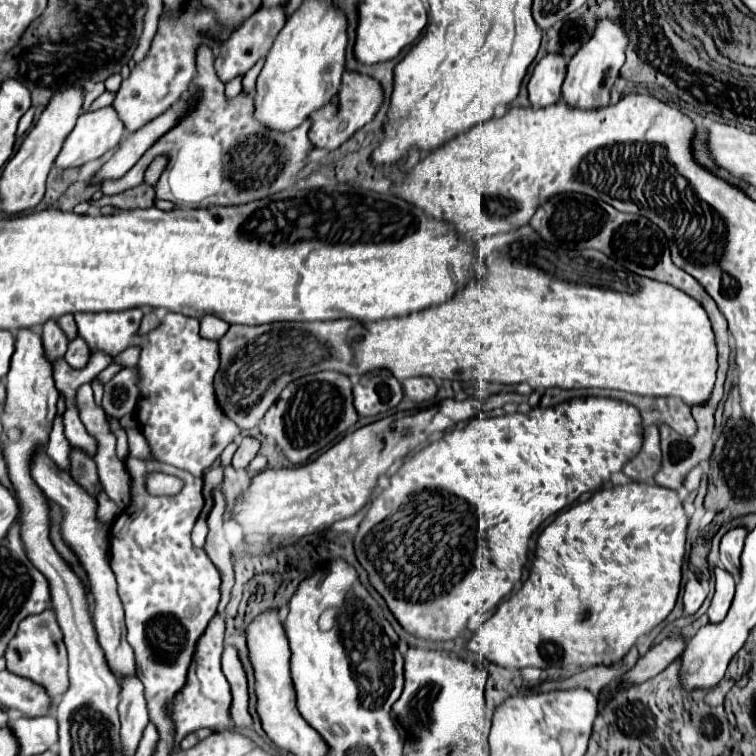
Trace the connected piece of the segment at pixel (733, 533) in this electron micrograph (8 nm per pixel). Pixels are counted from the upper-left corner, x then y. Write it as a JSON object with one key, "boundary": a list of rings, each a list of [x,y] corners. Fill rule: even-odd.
{"boundary":[[[734,527],[720,541],[722,567],[726,571],[730,571],[734,577],[738,577],[738,571],[740,571],[740,555],[742,555],[742,547],[744,547],[746,533],[748,531],[744,527]]]}

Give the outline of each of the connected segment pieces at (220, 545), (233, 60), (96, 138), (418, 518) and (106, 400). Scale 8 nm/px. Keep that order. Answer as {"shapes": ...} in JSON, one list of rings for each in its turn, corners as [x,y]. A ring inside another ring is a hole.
{"shapes":[[[[216,489],[214,491],[214,509],[208,515],[210,533],[206,537],[204,551],[212,559],[212,563],[218,567],[218,571],[222,573],[222,599],[220,599],[218,611],[226,609],[226,603],[228,603],[228,597],[230,597],[230,589],[234,585],[234,567],[232,567],[232,557],[230,557],[230,547],[228,547],[228,543],[224,539],[224,531],[222,531],[224,507],[226,507],[224,497]]],[[[276,5],[276,7],[262,7],[258,9],[220,49],[216,57],[216,73],[218,77],[226,83],[236,75],[244,75],[260,57],[266,57],[270,51],[274,37],[280,33],[280,29],[286,23],[286,5]]],[[[112,105],[98,111],[86,111],[78,117],[74,131],[64,141],[54,167],[80,167],[92,159],[98,159],[120,145],[122,133],[124,123],[120,123],[120,117]]],[[[604,397],[568,399],[564,403],[558,403],[556,407],[534,407],[528,413],[512,413],[512,415],[504,415],[504,417],[490,417],[490,419],[474,417],[464,429],[452,429],[452,431],[444,433],[442,439],[432,441],[426,447],[422,447],[420,451],[416,451],[410,459],[404,461],[400,471],[390,477],[390,485],[370,503],[370,509],[366,511],[362,523],[358,527],[358,533],[354,537],[356,559],[366,569],[370,585],[386,601],[388,611],[396,617],[396,621],[410,635],[414,635],[418,639],[426,639],[426,641],[456,639],[456,635],[460,635],[466,629],[468,619],[474,613],[490,615],[498,607],[498,603],[512,591],[514,583],[520,581],[522,569],[528,559],[528,541],[530,541],[532,533],[538,529],[538,525],[542,525],[548,517],[556,515],[560,509],[578,501],[578,497],[582,493],[596,491],[602,485],[606,485],[610,481],[612,473],[622,471],[624,463],[628,463],[628,459],[634,459],[640,453],[642,441],[644,441],[642,419],[640,419],[640,413],[636,411],[636,407],[632,407],[630,403],[624,403],[624,401],[604,399]]],[[[138,367],[122,369],[104,385],[102,407],[110,417],[120,419],[130,413],[138,399]]]]}

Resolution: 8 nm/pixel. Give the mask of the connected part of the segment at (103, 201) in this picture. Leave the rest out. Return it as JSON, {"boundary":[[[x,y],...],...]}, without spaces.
{"boundary":[[[136,187],[116,197],[102,197],[99,200],[89,201],[94,207],[112,205],[116,209],[148,209],[154,203],[156,203],[156,193],[152,191],[152,187]]]}

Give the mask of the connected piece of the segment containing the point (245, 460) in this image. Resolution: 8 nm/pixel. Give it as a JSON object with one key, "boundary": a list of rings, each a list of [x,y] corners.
{"boundary":[[[244,437],[242,443],[240,443],[240,447],[238,447],[238,451],[236,451],[234,457],[232,457],[232,467],[234,467],[234,469],[246,469],[248,463],[256,457],[258,449],[260,449],[260,443],[258,443],[256,439]]]}

